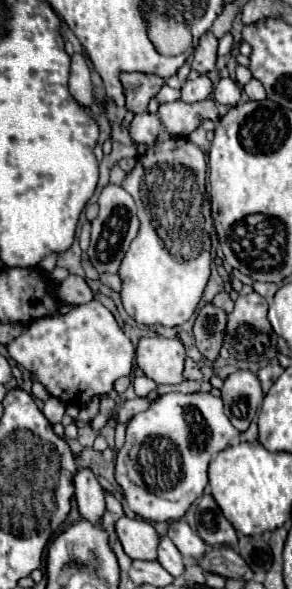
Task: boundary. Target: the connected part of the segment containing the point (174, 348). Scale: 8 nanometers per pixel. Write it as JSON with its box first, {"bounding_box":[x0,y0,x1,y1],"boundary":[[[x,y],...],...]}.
{"bounding_box":[135,336,185,384],"boundary":[[[145,336],[135,346],[137,366],[157,384],[181,384],[185,348],[177,338]]]}

